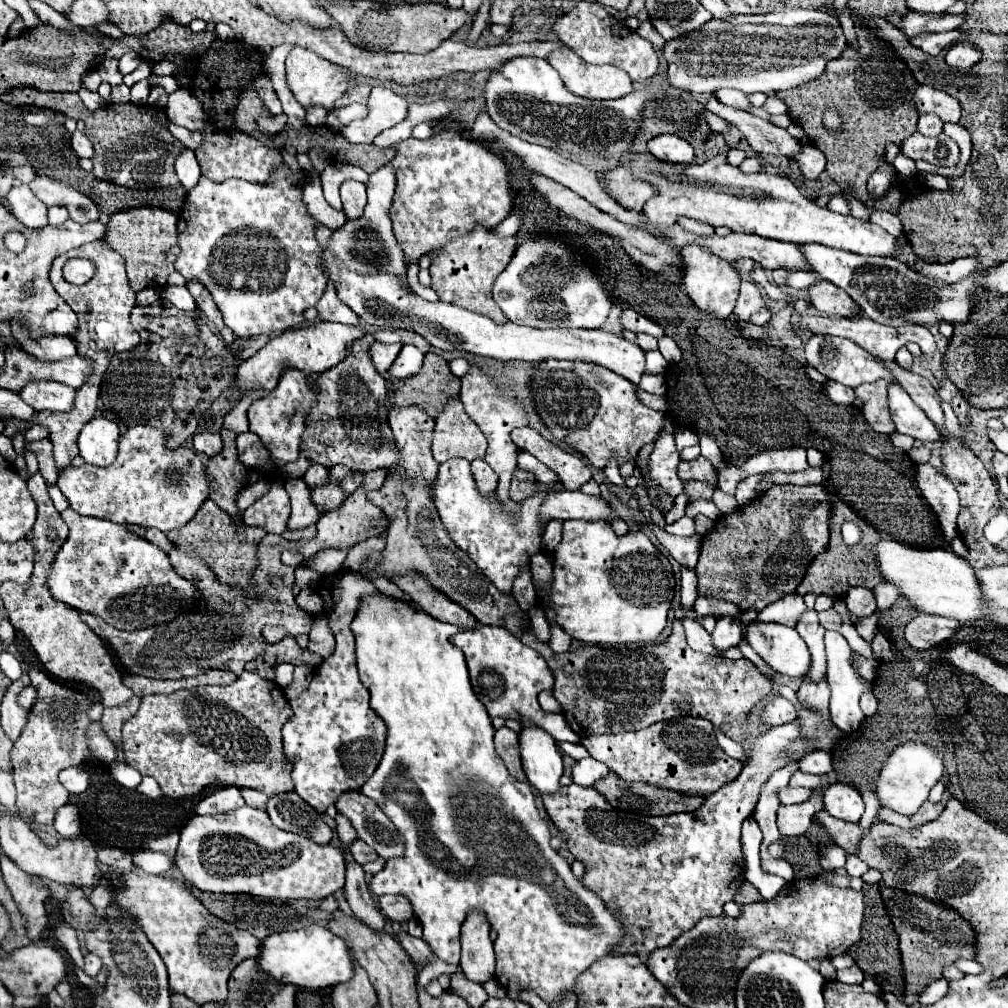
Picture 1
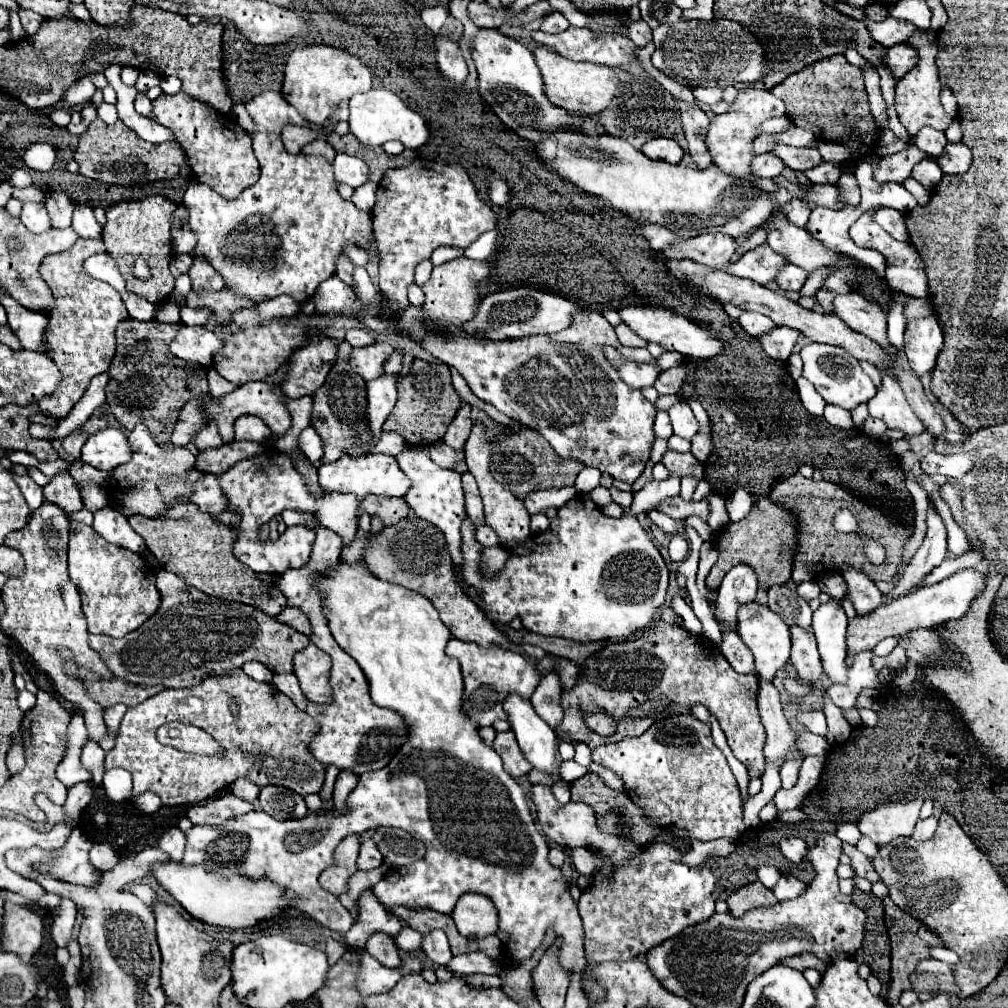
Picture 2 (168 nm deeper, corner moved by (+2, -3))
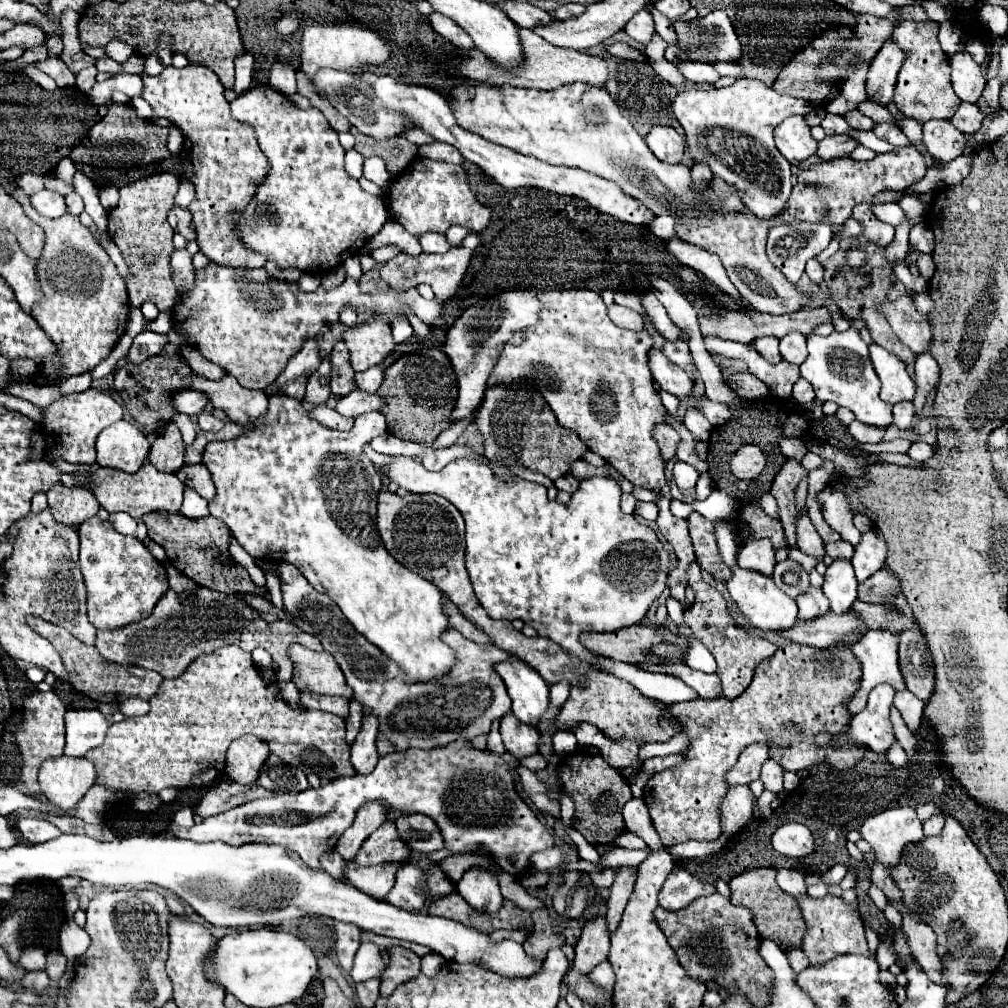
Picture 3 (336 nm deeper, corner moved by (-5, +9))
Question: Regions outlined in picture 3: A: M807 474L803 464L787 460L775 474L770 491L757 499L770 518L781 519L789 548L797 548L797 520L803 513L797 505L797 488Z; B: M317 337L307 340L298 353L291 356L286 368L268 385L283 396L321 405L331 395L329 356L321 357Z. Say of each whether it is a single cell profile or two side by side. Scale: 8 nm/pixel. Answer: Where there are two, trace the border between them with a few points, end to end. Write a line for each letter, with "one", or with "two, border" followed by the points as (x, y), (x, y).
A: two, border (769, 492), (775, 500), (777, 513), (780, 518)
B: two, border (321, 357), (318, 366), (307, 378), (303, 395), (304, 399)

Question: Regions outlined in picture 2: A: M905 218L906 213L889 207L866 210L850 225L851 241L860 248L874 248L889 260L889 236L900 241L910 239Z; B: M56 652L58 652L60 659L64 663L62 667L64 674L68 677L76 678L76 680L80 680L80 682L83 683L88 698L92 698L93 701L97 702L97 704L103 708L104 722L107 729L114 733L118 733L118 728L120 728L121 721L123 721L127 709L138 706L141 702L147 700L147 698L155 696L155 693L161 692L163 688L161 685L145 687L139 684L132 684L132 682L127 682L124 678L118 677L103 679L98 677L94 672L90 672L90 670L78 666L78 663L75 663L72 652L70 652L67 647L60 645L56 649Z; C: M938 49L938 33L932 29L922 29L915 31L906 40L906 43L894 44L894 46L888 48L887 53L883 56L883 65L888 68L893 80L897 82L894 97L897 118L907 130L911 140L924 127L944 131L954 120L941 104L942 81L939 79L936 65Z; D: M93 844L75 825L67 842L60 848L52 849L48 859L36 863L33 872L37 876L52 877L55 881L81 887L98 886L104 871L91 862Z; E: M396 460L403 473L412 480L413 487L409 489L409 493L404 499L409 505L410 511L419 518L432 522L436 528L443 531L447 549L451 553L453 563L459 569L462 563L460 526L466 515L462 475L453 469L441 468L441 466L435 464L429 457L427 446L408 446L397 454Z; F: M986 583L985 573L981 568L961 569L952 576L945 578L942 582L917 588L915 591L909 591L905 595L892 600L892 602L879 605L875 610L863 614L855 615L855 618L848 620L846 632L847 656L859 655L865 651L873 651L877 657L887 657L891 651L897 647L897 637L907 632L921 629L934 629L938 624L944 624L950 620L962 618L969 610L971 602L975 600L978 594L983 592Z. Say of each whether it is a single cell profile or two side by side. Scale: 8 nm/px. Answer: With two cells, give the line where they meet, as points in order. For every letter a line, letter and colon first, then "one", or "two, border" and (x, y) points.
A: two, border (873, 210), (873, 219), (890, 235)
B: two, border (128, 708), (120, 702), (115, 703), (104, 711)
C: two, border (906, 44), (913, 48), (917, 60), (913, 67), (897, 82)
D: one
E: one
F: two, border (896, 637), (884, 637), (873, 650)

